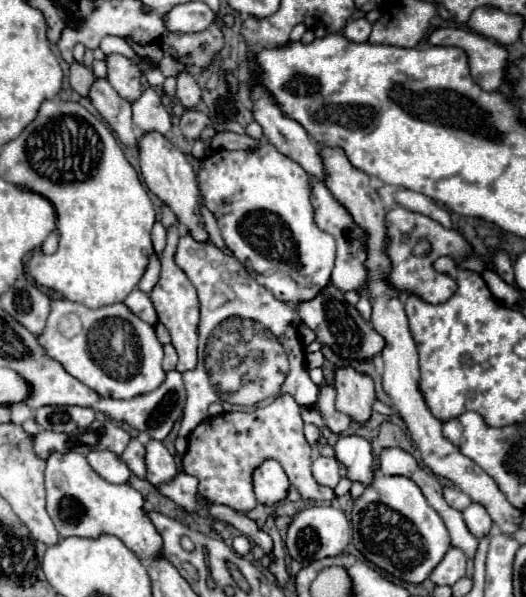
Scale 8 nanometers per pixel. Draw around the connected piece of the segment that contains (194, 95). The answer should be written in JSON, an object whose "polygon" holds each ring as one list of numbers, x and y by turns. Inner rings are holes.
{"polygon":[[182,72,182,74,178,76,178,88,176,88,176,96,178,96,178,100,182,102,182,106,194,108,194,106,200,102,200,94,202,94,202,90,198,88,194,76]]}

